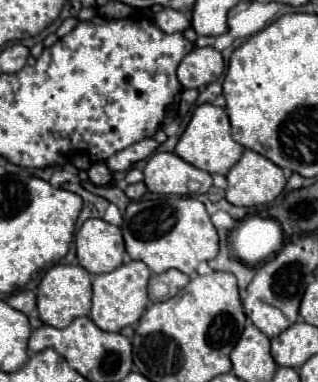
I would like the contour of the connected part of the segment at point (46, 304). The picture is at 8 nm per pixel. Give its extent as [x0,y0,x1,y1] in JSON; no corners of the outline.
[37,264,91,328]

